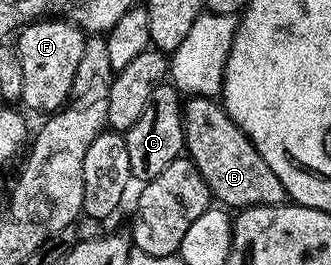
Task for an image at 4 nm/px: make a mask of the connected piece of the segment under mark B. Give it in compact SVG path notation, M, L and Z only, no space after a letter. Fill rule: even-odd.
M190 97L184 103L181 115L185 133L184 153L193 161L195 168L199 168L199 176L203 176L210 195L222 207L238 211L245 210L248 206L279 206L286 201L283 180L279 180L279 176L275 176L275 172L267 168L267 160L259 156L255 144L251 144L248 136L235 124L235 120L231 120L231 116L217 98Z

